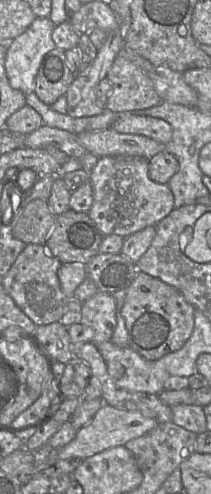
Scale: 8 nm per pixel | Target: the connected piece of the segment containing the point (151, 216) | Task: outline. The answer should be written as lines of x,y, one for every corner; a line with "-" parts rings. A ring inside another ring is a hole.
103,156
98,158
97,164
89,173
93,204
87,213
103,236
119,235
125,238
147,226
156,226
174,209
174,196
168,184
152,181
149,178
148,169
148,160
140,157

